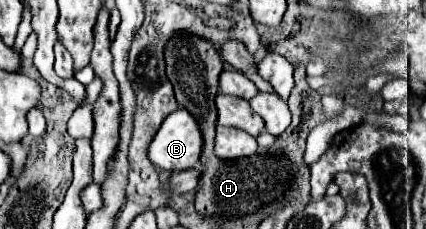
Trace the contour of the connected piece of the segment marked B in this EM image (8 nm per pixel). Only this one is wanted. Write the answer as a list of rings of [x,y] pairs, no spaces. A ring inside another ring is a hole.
[[[178,108],[158,128],[148,146],[150,162],[168,172],[190,170],[200,158],[202,134],[196,120],[184,108]]]

